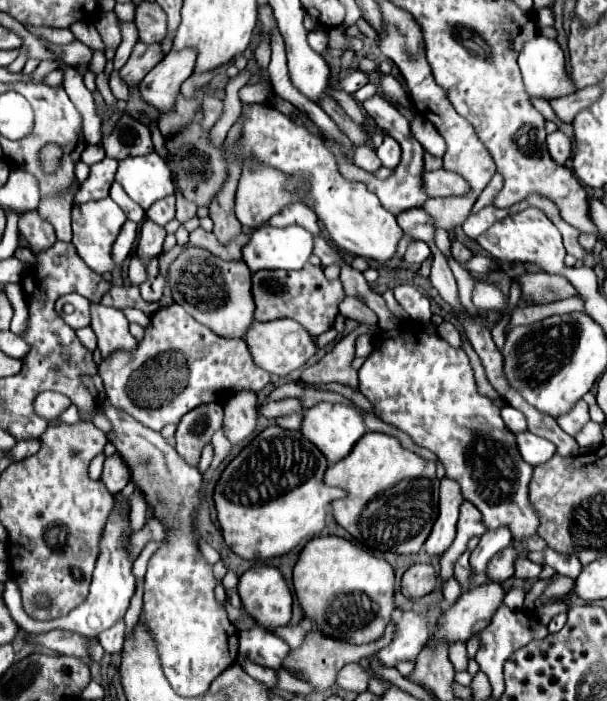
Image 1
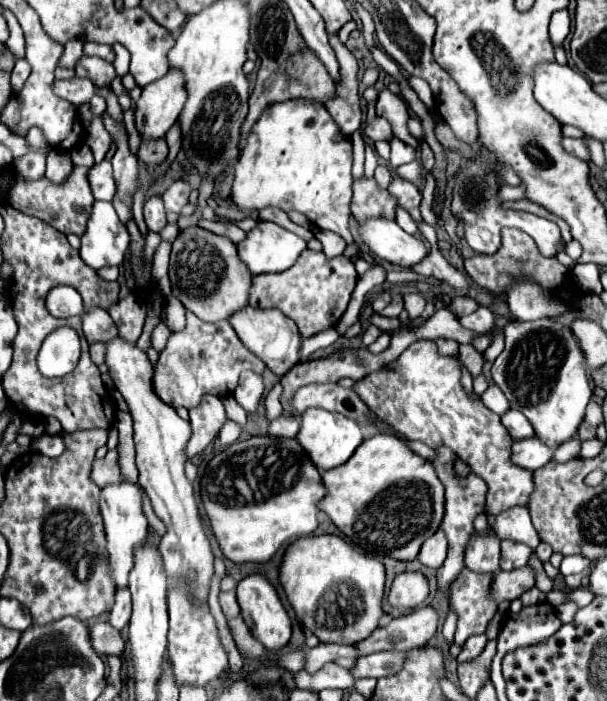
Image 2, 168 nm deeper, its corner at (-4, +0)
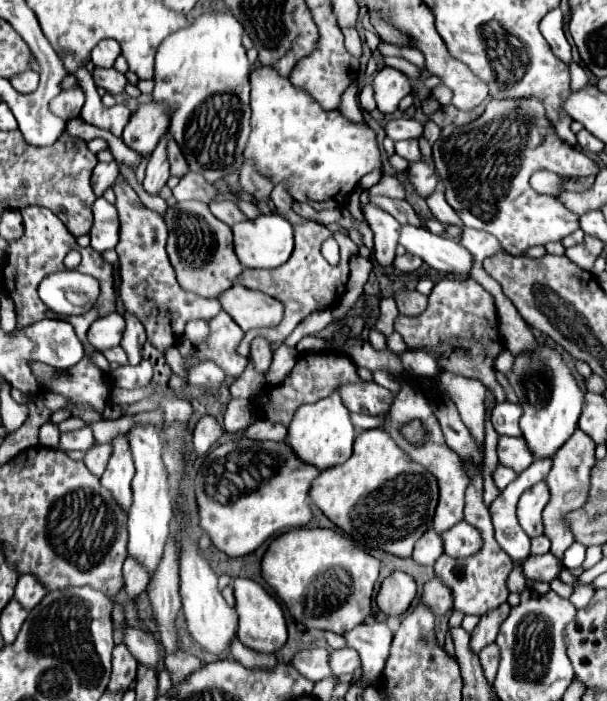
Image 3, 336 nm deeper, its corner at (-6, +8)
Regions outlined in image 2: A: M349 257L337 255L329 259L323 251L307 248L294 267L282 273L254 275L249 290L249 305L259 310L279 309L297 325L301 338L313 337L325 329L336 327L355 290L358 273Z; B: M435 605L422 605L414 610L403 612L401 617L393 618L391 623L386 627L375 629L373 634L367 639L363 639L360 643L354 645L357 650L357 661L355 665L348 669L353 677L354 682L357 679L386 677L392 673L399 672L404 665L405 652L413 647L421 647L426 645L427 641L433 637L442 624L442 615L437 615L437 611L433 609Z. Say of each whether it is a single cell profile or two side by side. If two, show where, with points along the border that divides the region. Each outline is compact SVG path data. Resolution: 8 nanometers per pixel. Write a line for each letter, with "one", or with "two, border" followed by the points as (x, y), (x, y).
A: one
B: two, border (404, 653), (401, 650), (383, 650), (357, 656)

